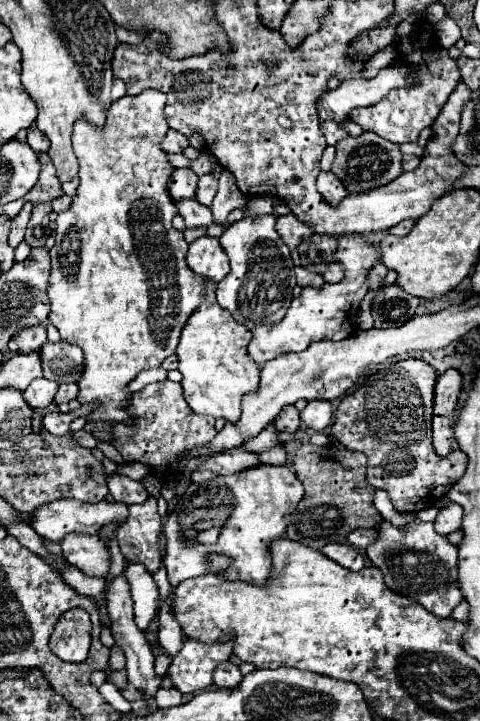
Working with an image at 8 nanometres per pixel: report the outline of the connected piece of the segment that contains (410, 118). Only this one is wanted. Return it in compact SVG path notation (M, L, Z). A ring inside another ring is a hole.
M423 15L415 21L413 31L407 37L395 39L393 47L395 47L397 55L403 57L403 61L399 61L399 63L411 63L411 67L415 67L415 75L419 75L419 87L399 87L395 91L389 91L389 95L379 99L379 103L351 111L349 119L359 123L365 131L373 131L391 143L393 141L397 145L401 145L405 141L417 143L421 129L433 125L439 111L447 103L449 95L459 85L459 69L457 69L457 63L449 57L447 49L437 51L439 43L435 39L433 25Z

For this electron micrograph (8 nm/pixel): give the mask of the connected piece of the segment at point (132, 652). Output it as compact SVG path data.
M125 573L113 577L107 583L107 609L109 609L109 617L111 617L111 631L115 637L115 643L125 651L127 657L127 677L129 681L143 691L147 697L153 697L161 685L161 677L155 673L153 663L155 663L155 655L151 645L147 643L143 631L139 631L135 627L135 619L133 619L133 601L131 601L131 591L129 591L129 583L125 579Z

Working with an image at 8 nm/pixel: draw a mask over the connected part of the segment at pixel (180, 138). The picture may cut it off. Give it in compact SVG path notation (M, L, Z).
M169 129L165 139L161 141L161 147L167 153L181 153L187 145L189 145L189 139L185 135L181 135L179 131L175 131L175 129Z

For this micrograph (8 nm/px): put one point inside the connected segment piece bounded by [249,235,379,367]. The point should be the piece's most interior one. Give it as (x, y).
(330, 312)

